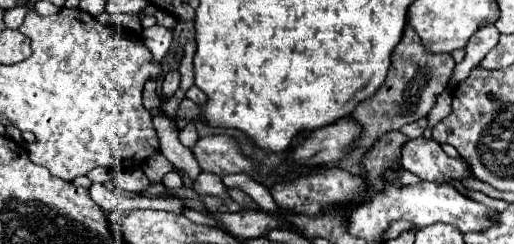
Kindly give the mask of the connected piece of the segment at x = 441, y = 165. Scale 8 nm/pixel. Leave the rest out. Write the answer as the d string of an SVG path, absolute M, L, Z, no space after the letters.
M424 135L402 145L402 165L420 179L434 179L438 183L462 179L470 173L466 161L448 157L436 139L426 139Z

